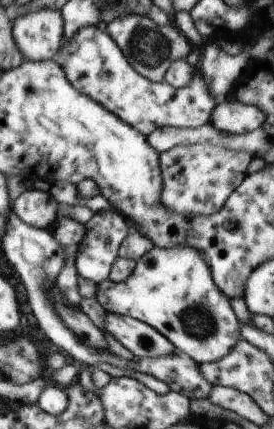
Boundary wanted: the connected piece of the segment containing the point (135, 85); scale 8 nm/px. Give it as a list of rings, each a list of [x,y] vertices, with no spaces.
[[[102,26],[83,27],[77,31],[73,39],[62,44],[57,60],[69,83],[77,91],[146,136],[162,127],[197,129],[210,122],[211,113],[217,104],[213,95],[209,95],[208,83],[205,83],[198,69],[193,73],[191,81],[181,89],[175,89],[165,81],[153,83],[137,73]]]

